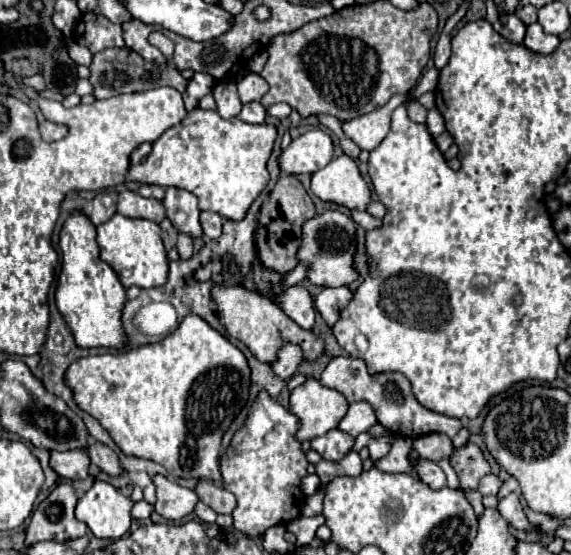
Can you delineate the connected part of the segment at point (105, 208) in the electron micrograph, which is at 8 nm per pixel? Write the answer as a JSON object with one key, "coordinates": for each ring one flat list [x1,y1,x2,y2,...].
{"coordinates":[[114,190,98,192,92,200,92,212,88,216,90,222,94,226,100,226,100,224,108,222,116,214,116,200,118,200,118,194]]}

